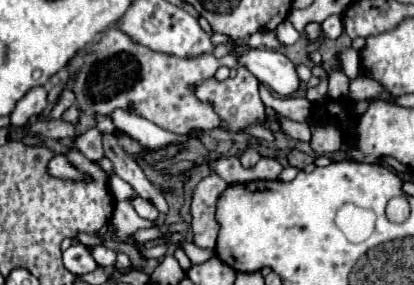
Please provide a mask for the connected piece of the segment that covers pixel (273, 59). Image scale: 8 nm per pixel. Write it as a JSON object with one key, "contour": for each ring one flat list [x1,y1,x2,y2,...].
{"contour":[[246,45,234,47,234,51,240,53,240,65,248,67,258,81,268,85,280,97,292,97,298,93,300,79,296,75,296,67,282,53,262,49,246,51]]}

